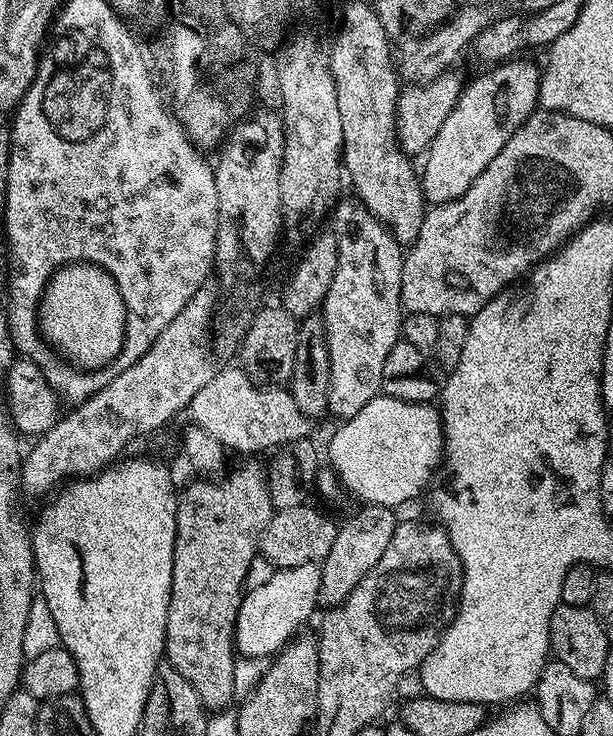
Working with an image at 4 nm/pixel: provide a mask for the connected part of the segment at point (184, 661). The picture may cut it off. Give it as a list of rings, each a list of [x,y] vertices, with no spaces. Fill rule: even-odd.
[[[244,464],[230,472],[223,478],[193,479],[179,493],[176,502],[170,610],[166,614],[164,631],[164,656],[167,663],[178,670],[178,674],[182,674],[182,678],[186,678],[194,690],[198,690],[198,698],[208,710],[224,710],[231,705],[228,703],[233,703],[234,666],[238,659],[234,647],[236,612],[240,608],[244,579],[252,568],[252,559],[258,556],[260,536],[268,529],[268,523],[274,515],[272,499],[268,493],[268,478],[263,467]]]

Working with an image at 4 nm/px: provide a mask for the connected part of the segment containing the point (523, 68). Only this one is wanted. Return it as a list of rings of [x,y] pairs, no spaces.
[[[513,58],[489,67],[477,80],[469,79],[465,83],[460,101],[450,110],[446,122],[442,122],[442,130],[438,130],[423,157],[422,187],[429,205],[462,198],[478,174],[494,162],[498,150],[502,150],[526,118],[537,111],[542,72],[530,61],[520,59],[524,58]]]

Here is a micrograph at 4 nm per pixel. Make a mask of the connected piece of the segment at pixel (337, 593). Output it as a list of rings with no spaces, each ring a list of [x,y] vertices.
[[[364,504],[349,518],[345,524],[341,523],[336,530],[334,546],[330,546],[330,554],[320,564],[320,604],[324,606],[335,606],[341,604],[378,566],[382,554],[386,554],[386,546],[390,546],[390,538],[394,538],[394,530],[398,523],[397,513],[393,509],[381,504]]]

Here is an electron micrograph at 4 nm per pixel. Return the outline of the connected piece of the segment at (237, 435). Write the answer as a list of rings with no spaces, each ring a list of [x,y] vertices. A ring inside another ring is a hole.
[[[221,367],[194,394],[188,404],[186,416],[197,428],[206,430],[222,442],[225,449],[236,452],[264,452],[267,448],[279,449],[285,444],[295,444],[303,441],[304,436],[312,432],[313,421],[298,406],[294,406],[294,398],[284,386],[261,386],[250,379],[243,367]]]

